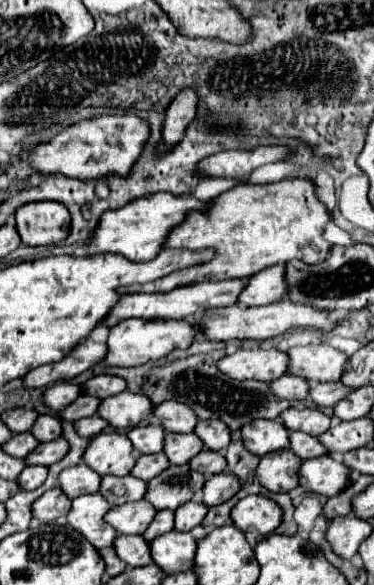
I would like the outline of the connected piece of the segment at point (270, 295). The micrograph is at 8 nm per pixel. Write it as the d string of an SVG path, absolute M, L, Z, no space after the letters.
M277 263L275 267L267 267L259 273L255 273L251 279L247 277L247 283L243 287L243 293L239 293L237 303L243 307L257 307L257 305L269 305L283 299L283 293L287 291L287 283L283 281L283 263Z

